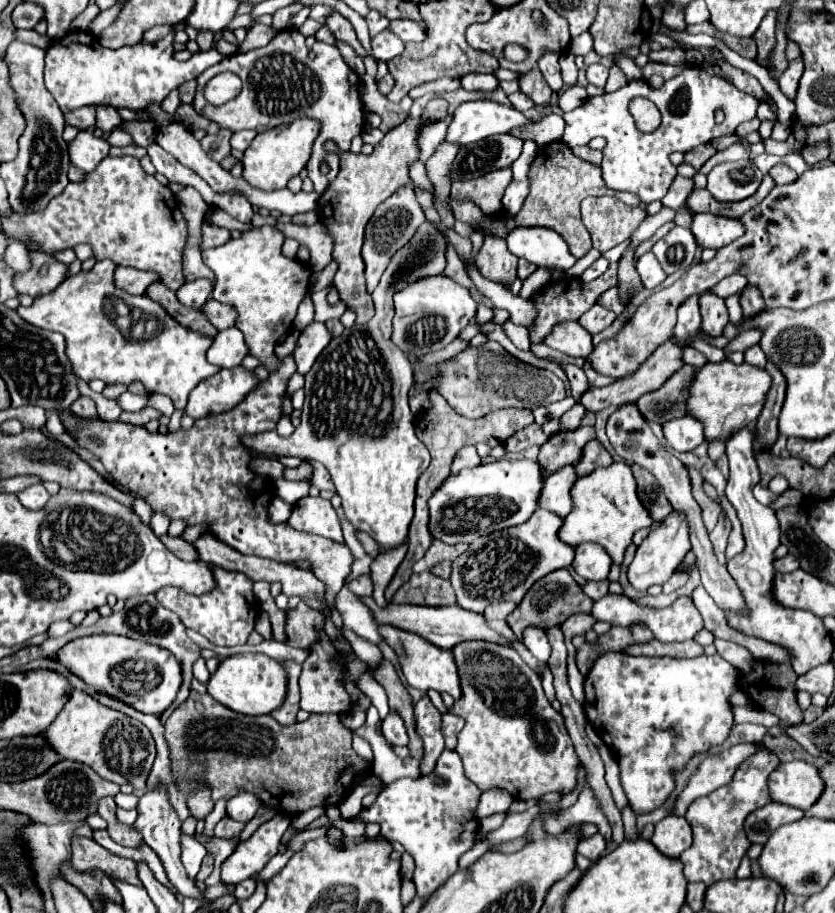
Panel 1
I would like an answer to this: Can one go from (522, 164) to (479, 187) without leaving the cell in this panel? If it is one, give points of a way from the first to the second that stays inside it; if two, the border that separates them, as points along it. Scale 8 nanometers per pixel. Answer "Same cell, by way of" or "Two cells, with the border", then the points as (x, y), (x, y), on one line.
Two cells, with the border (506, 218), (505, 210), (502, 206), (502, 198), (504, 197), (505, 189), (509, 186), (509, 181), (513, 178), (511, 167)

